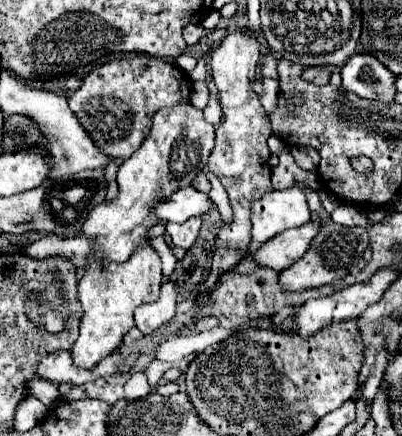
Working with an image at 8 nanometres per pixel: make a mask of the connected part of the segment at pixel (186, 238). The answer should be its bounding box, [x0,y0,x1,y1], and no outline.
[165,217,201,249]

